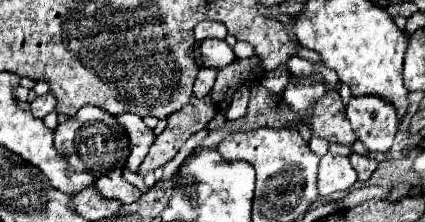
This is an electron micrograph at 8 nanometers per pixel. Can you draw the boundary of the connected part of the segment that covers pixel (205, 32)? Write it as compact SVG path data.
M199 23L195 27L195 39L205 41L205 39L225 39L227 29L221 23Z

